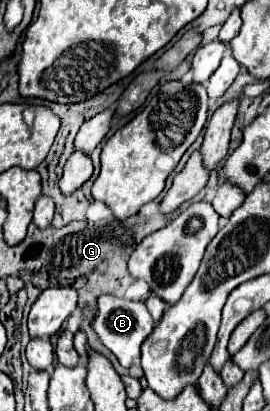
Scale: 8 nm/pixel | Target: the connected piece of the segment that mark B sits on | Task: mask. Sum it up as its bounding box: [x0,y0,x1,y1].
[91,294,153,368]

